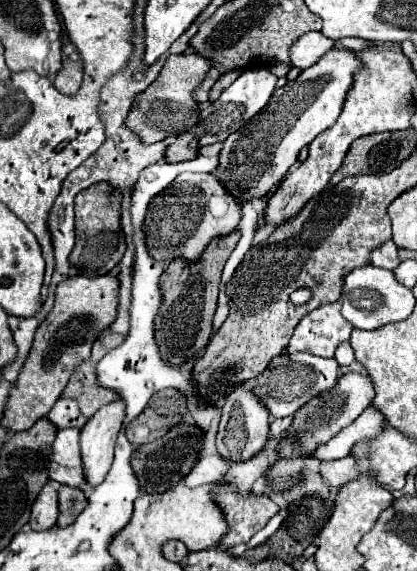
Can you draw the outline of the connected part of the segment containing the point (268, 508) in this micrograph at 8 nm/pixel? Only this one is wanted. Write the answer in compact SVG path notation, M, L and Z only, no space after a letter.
M229 485L215 487L215 499L223 507L231 531L223 537L219 549L231 549L239 543L249 543L249 539L267 525L271 517L279 513L279 505L267 495L239 497Z

